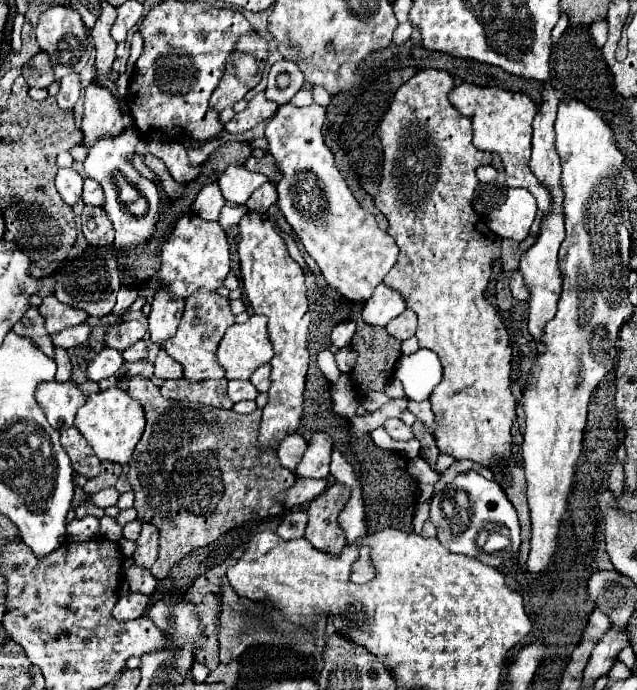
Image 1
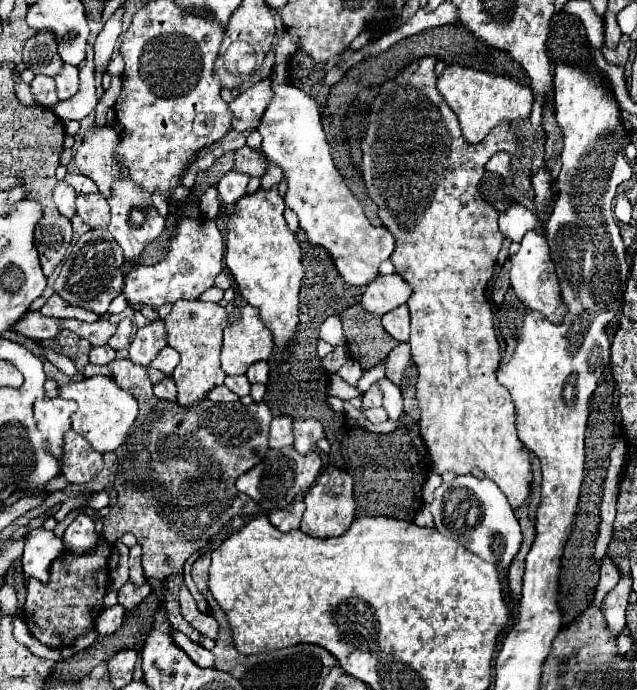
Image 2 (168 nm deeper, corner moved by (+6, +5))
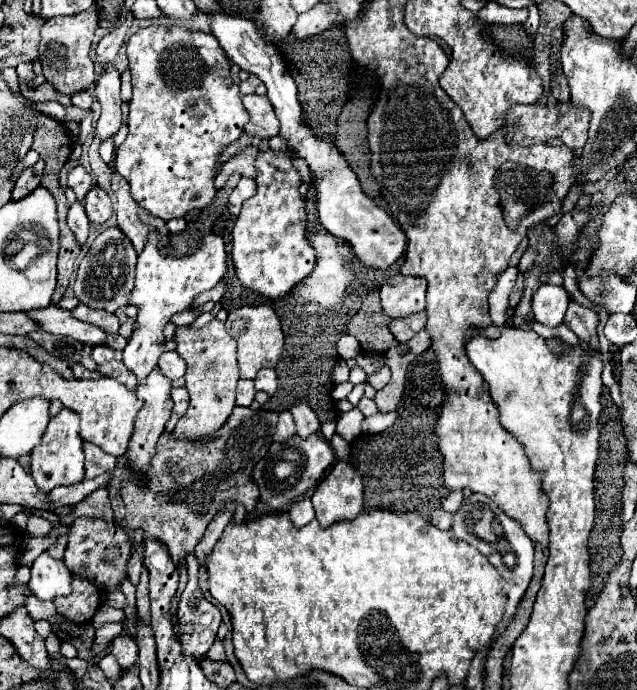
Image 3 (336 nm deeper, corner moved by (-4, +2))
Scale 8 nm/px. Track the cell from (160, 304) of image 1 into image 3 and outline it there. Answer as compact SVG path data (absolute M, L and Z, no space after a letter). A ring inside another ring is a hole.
M156 366L156 370L152 370L152 374L148 374L148 378L136 390L136 396L144 402L144 406L138 414L138 420L136 420L134 434L130 438L130 446L128 446L128 456L132 458L132 470L136 472L136 478L138 478L138 472L144 472L148 468L148 462L156 452L158 436L162 434L166 420L170 418L170 410L172 410L170 390L172 390L172 382L168 378L164 378L164 374L160 374L158 366Z

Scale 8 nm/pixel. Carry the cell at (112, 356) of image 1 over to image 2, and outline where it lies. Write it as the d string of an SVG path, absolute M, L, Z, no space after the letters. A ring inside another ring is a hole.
M102 345L102 347L92 347L90 349L90 363L92 365L106 365L114 357L116 357L116 351L112 347Z

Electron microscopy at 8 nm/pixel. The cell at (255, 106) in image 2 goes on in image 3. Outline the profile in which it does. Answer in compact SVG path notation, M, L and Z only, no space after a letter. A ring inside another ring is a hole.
M248 94L242 98L244 108L250 114L250 122L246 124L246 132L250 136L258 136L258 138L270 138L278 134L280 122L274 114L272 104L268 102L266 96L258 96L258 94Z

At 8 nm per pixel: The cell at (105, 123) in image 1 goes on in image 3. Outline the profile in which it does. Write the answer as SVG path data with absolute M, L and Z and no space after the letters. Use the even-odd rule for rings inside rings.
M116 170L110 172L110 190L112 190L112 196L116 196L118 228L132 240L136 252L142 252L142 248L146 244L146 236L152 228L156 228L160 232L162 246L168 244L170 232L166 228L166 222L152 218L148 212L142 210L142 206L138 206L138 202L134 202L128 182L124 182L124 178L120 178L116 174Z

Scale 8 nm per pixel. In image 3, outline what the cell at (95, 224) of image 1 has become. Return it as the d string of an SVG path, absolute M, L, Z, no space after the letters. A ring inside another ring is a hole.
M94 188L94 190L90 190L86 194L84 208L86 208L86 214L88 214L88 218L90 218L92 224L104 224L114 214L112 198L102 188Z

